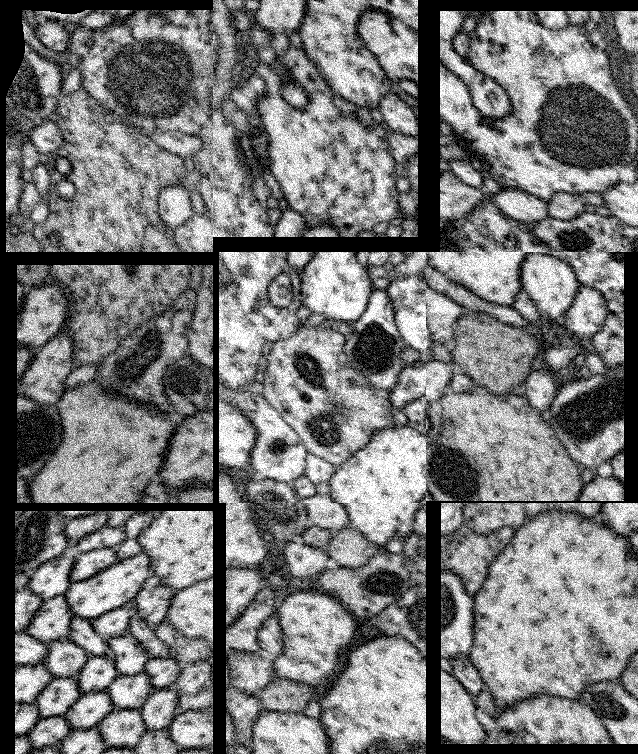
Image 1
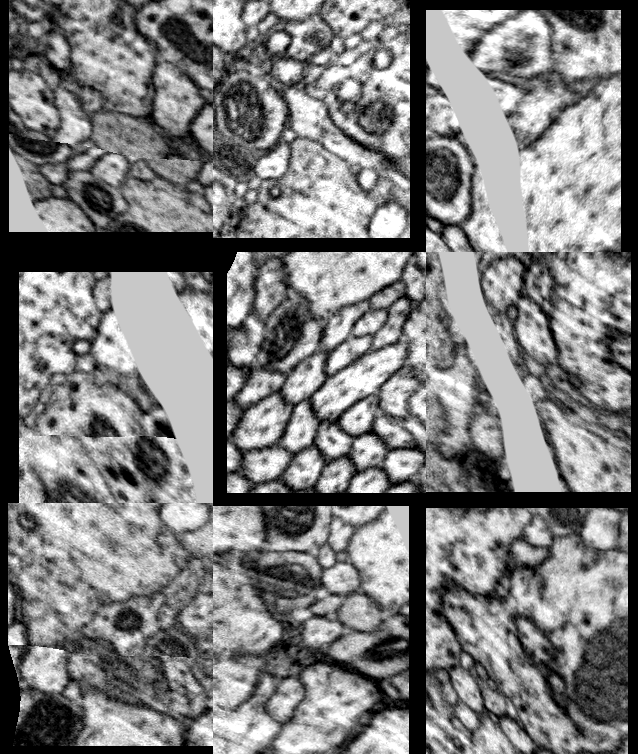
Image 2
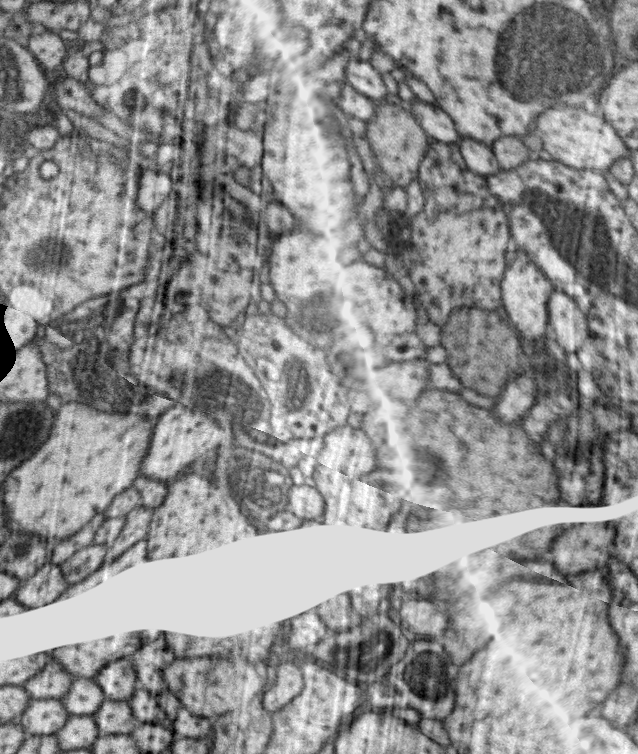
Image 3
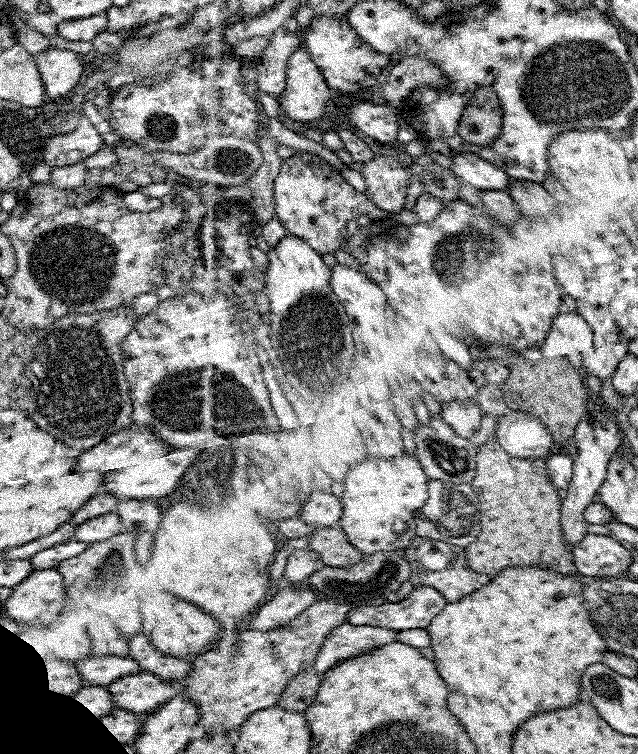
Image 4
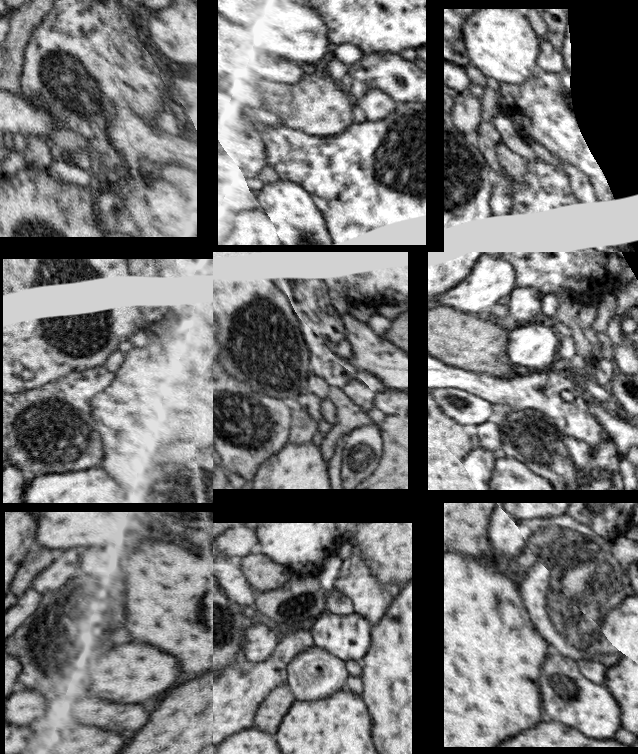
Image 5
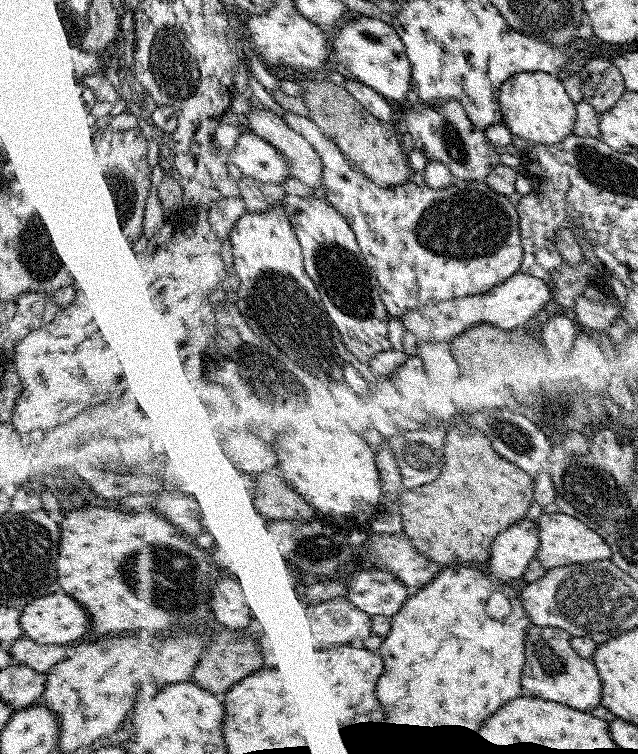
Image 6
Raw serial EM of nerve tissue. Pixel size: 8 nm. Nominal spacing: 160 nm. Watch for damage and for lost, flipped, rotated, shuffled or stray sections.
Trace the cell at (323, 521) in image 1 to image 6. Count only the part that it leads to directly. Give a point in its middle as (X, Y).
(248, 453)

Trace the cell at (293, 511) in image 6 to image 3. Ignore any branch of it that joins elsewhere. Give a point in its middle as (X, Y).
(336, 607)

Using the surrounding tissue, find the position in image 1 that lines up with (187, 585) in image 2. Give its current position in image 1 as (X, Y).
(198, 303)

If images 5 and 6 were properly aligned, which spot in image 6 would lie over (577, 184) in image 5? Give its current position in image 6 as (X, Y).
(608, 237)

